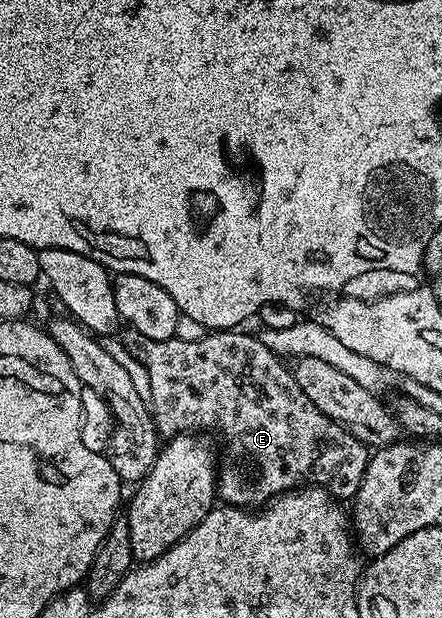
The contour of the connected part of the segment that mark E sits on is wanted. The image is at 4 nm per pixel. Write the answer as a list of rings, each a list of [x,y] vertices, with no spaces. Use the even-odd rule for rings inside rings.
[[[126,329],[121,332],[120,342],[126,347],[128,353],[136,361],[140,361],[148,371],[151,386],[151,395],[148,401],[154,417],[154,428],[158,430],[159,436],[173,437],[183,433],[218,435],[219,441],[222,442],[223,451],[220,451],[220,462],[216,467],[218,473],[217,498],[223,504],[243,509],[258,509],[269,503],[271,499],[283,495],[286,491],[293,491],[307,485],[323,487],[325,491],[329,491],[339,501],[350,501],[357,495],[360,485],[364,481],[364,473],[367,463],[370,462],[371,452],[366,444],[356,437],[352,437],[352,433],[348,433],[342,424],[332,421],[332,417],[320,413],[320,409],[316,409],[316,405],[312,405],[312,401],[308,401],[304,389],[300,389],[300,385],[296,385],[293,370],[289,366],[285,367],[282,364],[285,362],[275,355],[272,349],[268,349],[268,345],[264,345],[257,334],[249,335],[246,329],[214,329],[203,334],[201,339],[179,339],[175,337],[164,341],[152,341],[140,333]]]

